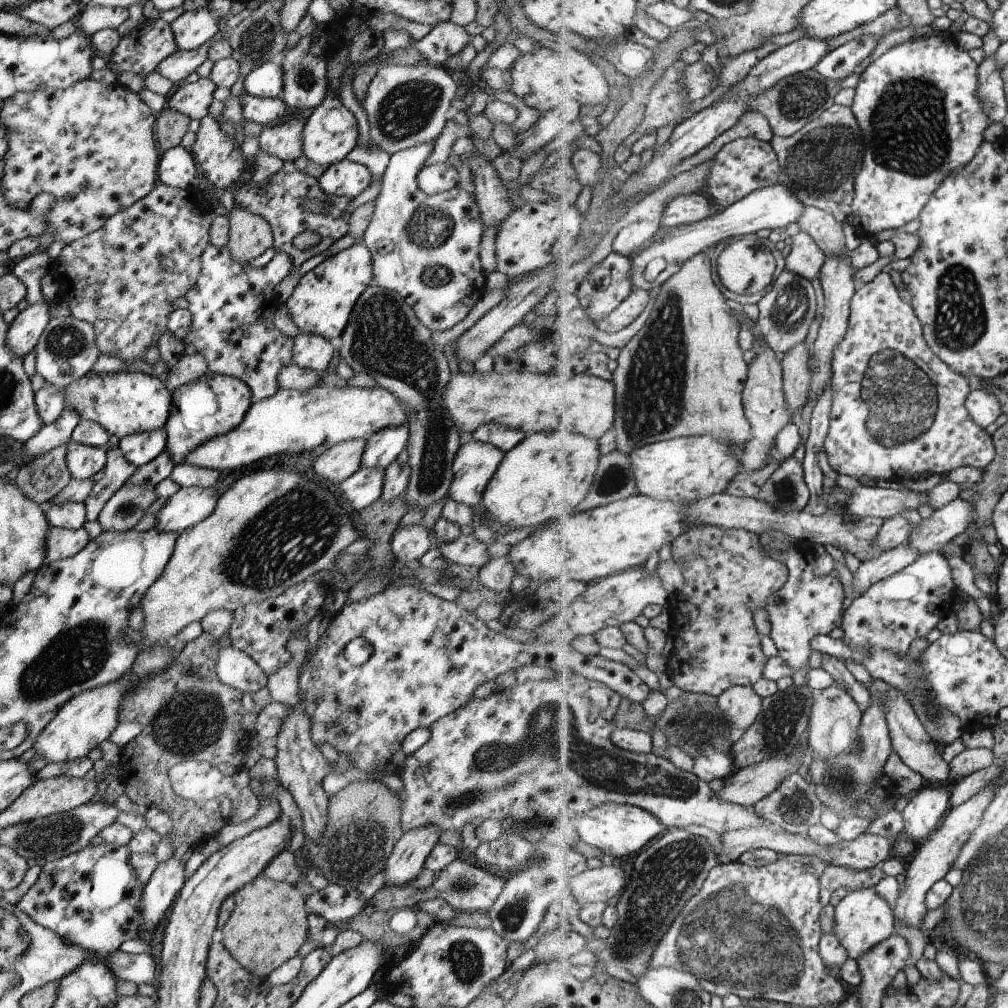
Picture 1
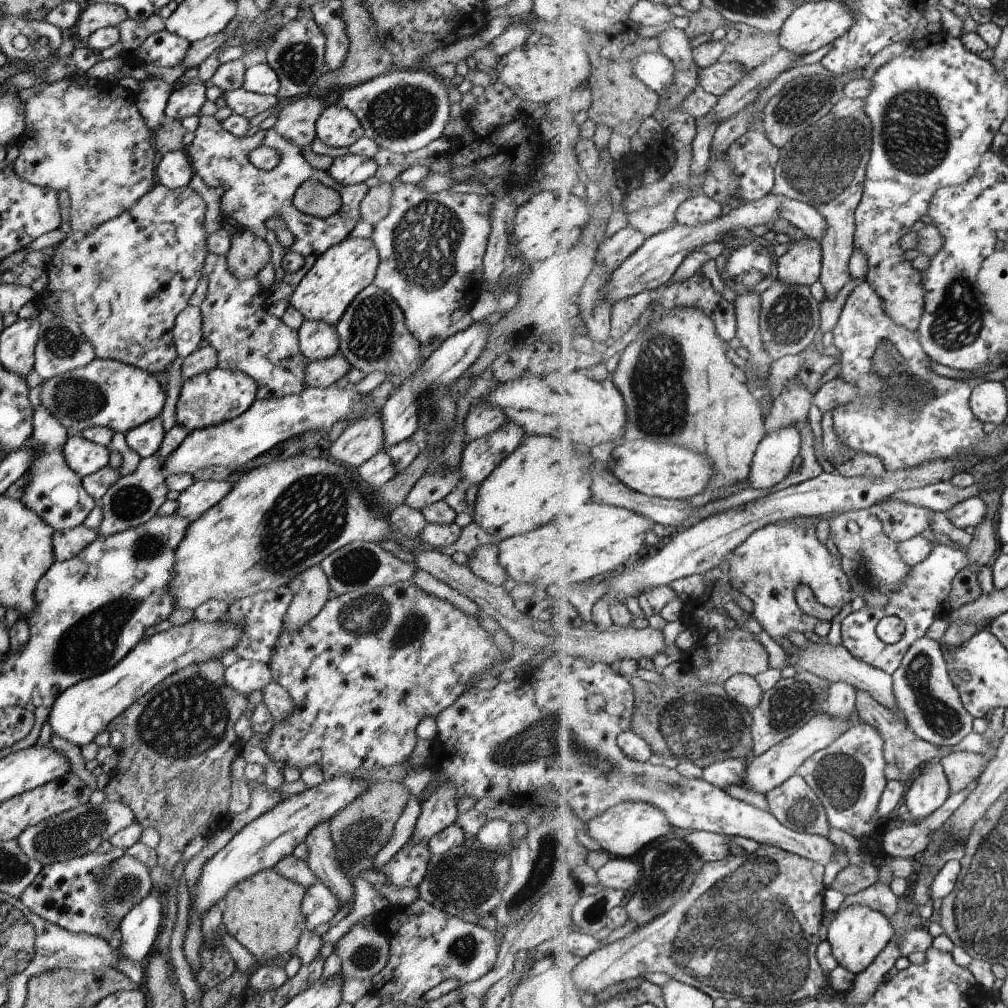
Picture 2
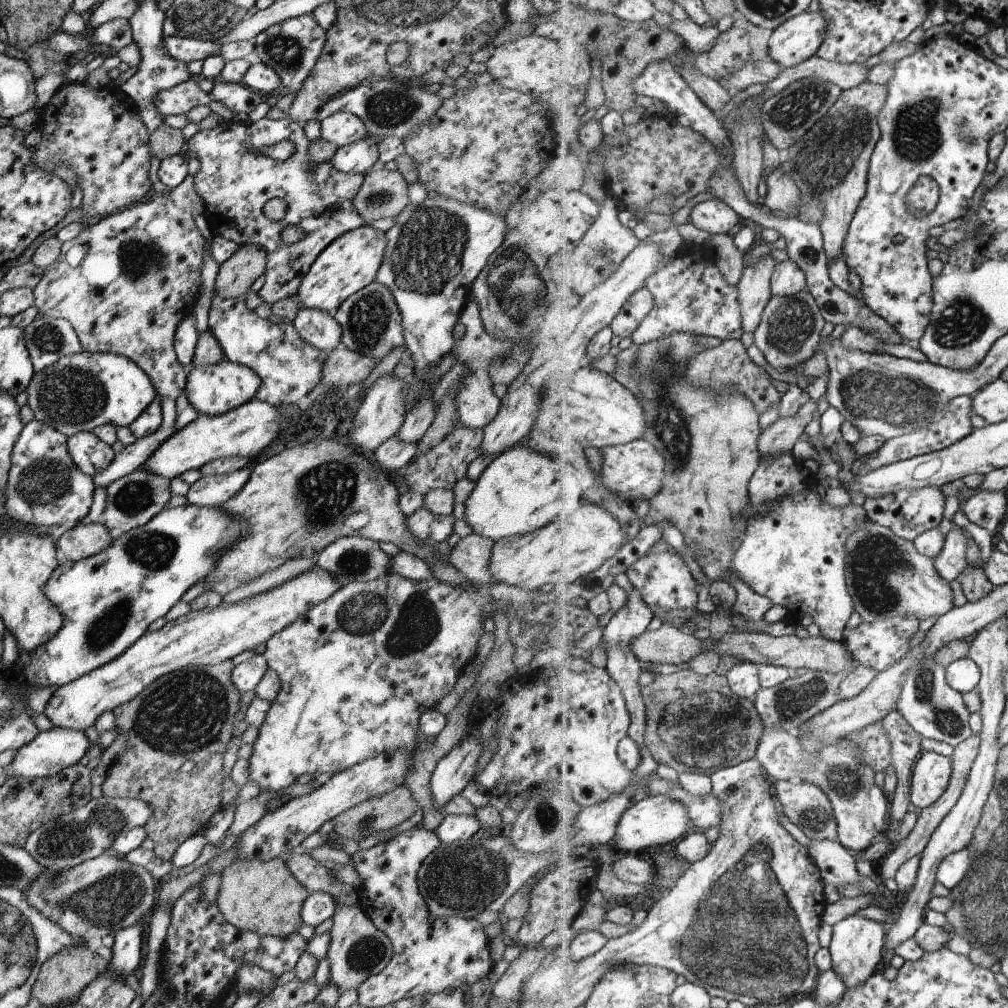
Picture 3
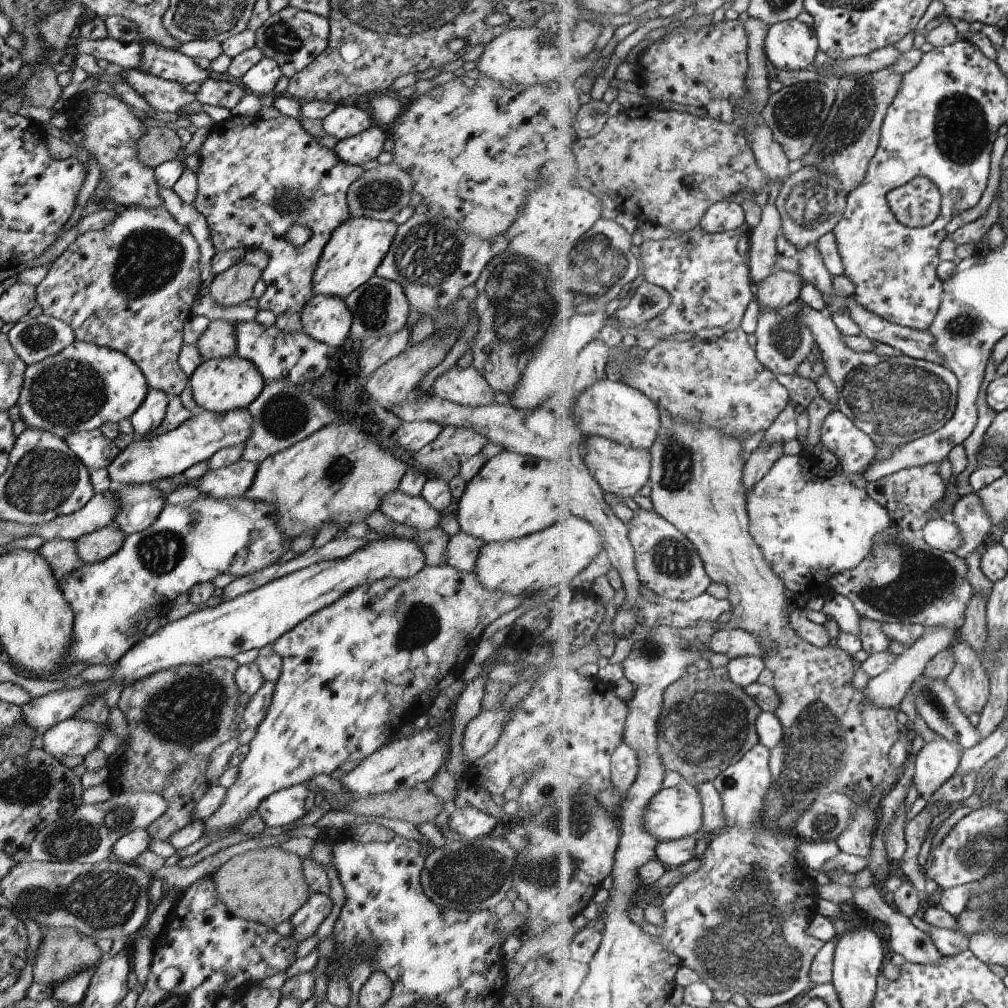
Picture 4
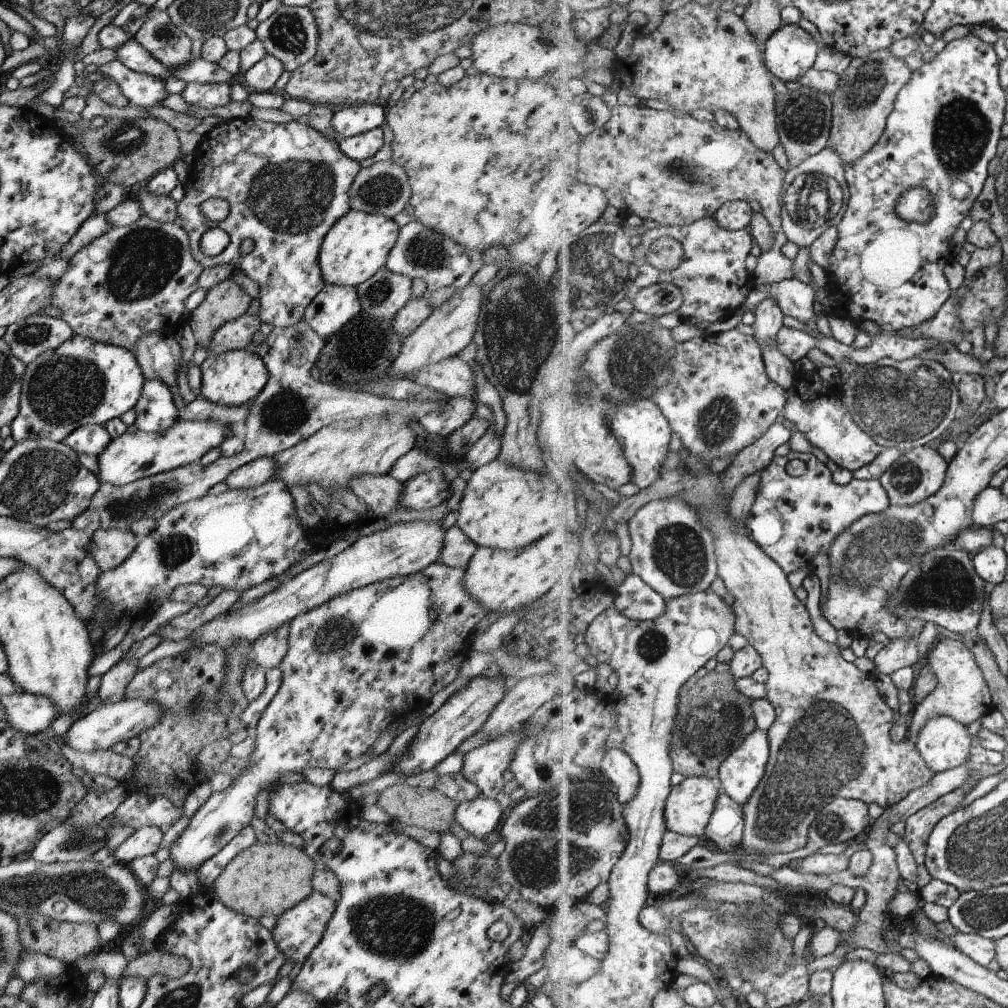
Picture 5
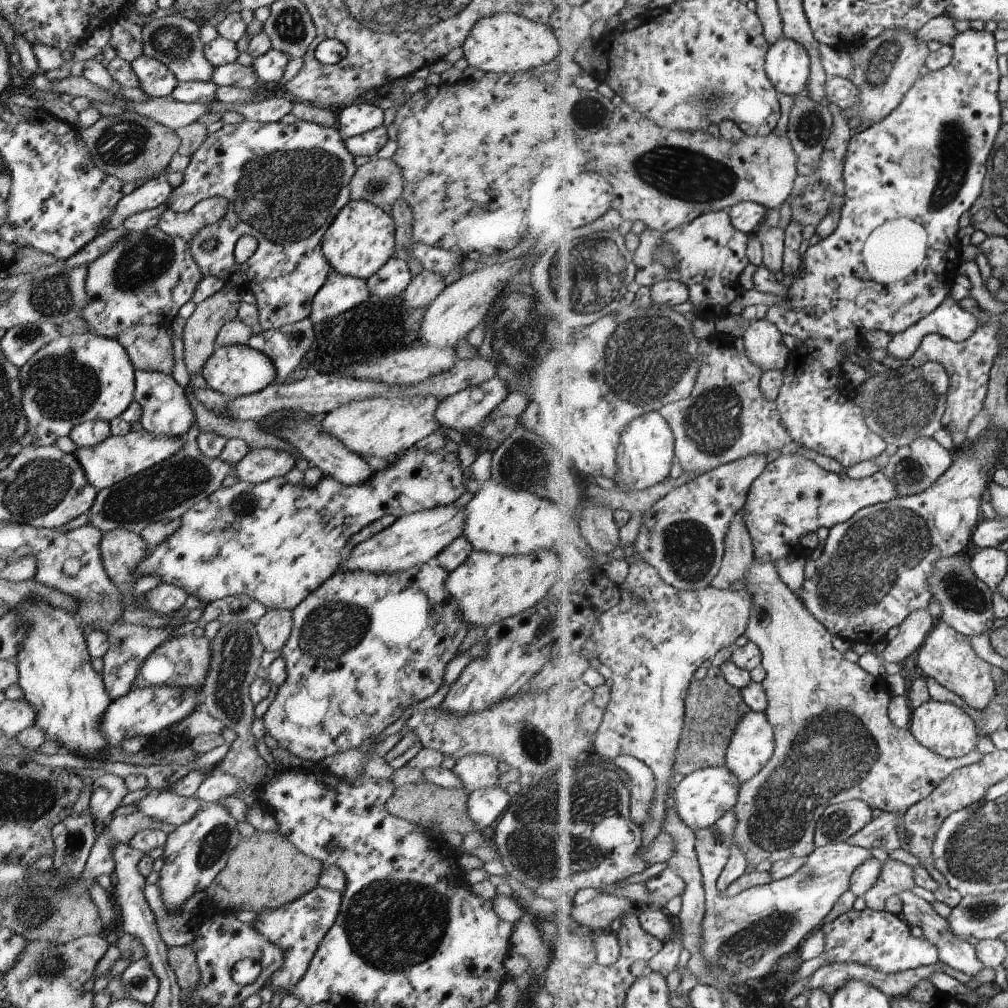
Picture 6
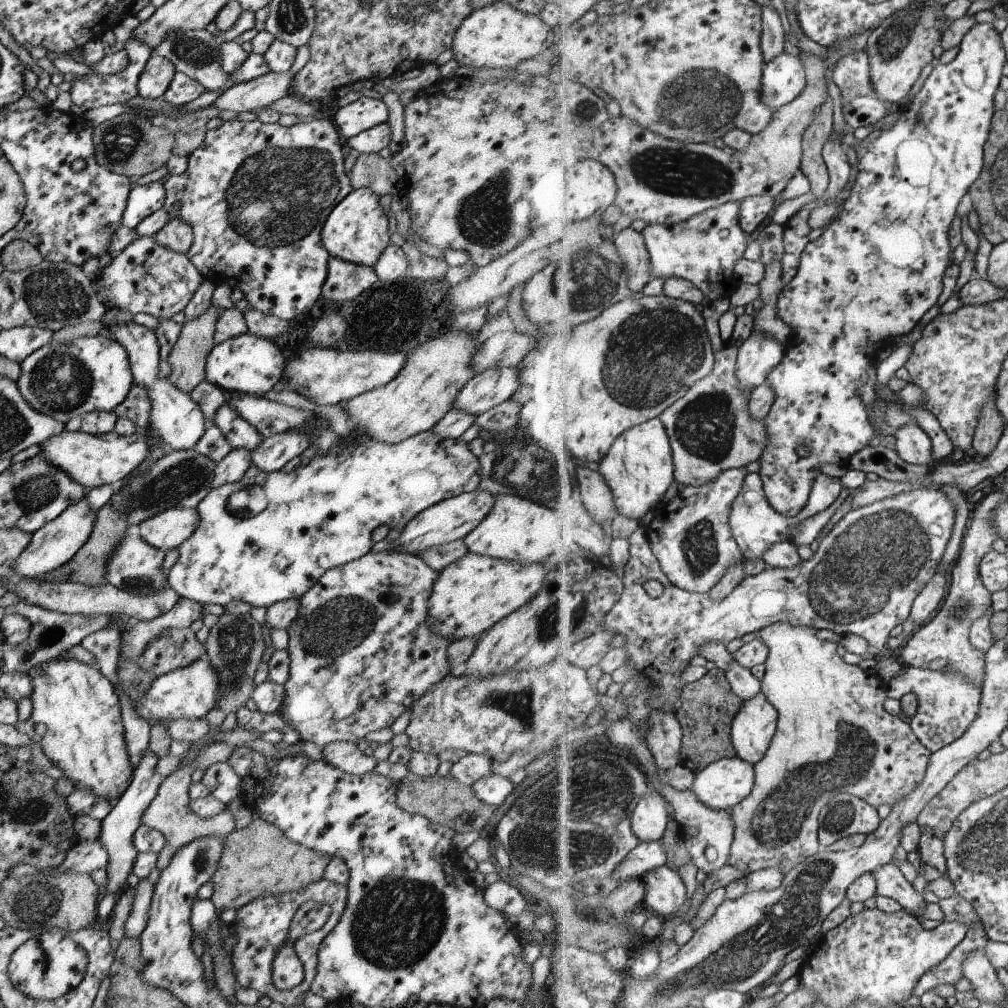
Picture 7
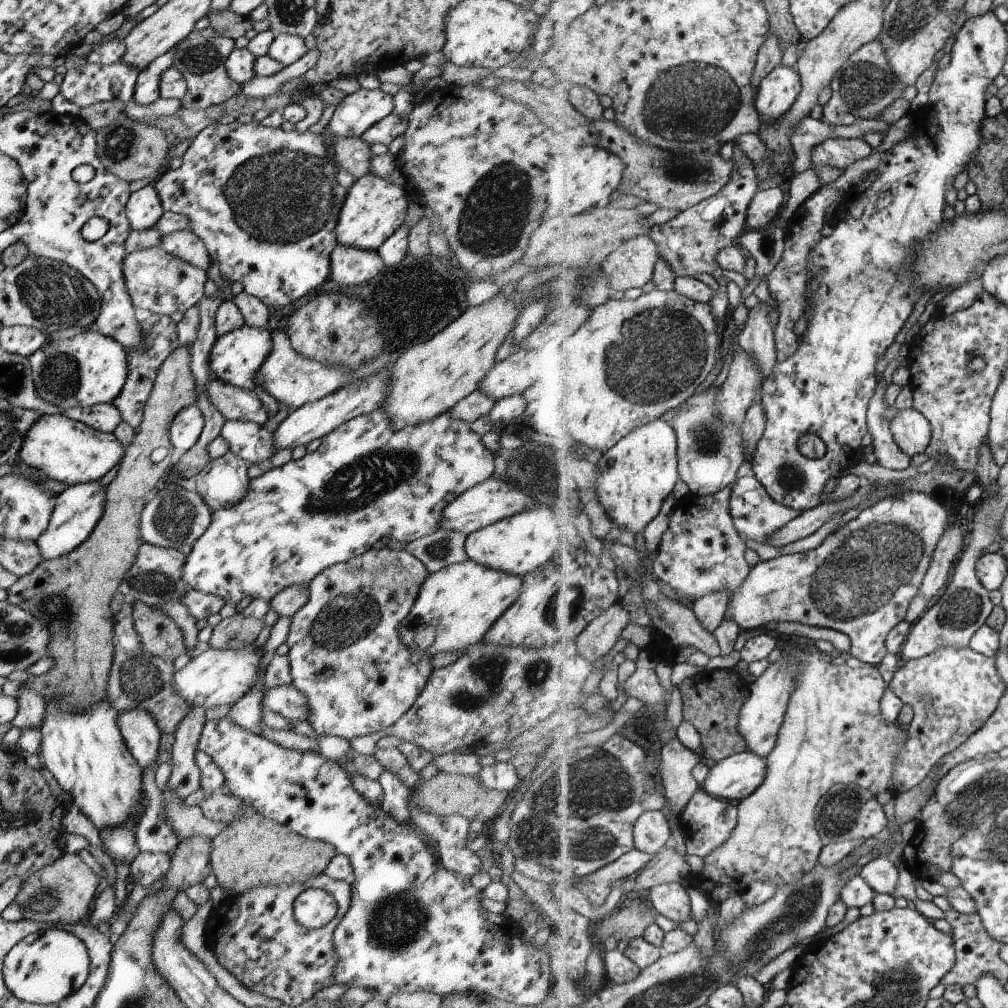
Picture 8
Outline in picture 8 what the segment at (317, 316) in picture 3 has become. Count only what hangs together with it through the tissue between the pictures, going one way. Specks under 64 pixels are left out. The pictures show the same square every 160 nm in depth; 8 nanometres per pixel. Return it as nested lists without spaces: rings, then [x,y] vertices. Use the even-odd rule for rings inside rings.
[[[336,244],[330,256],[329,279],[339,286],[357,286],[374,280],[384,268],[375,250],[362,250]]]

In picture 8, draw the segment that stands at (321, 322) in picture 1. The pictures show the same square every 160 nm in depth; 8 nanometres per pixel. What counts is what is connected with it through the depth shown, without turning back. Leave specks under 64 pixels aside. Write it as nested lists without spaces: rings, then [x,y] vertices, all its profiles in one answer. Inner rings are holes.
[[[370,173],[355,180],[346,191],[337,222],[335,222],[333,232],[335,232],[336,243],[362,250],[377,251],[377,248],[403,223],[405,210],[407,210],[406,188],[406,185],[395,186],[388,178]]]

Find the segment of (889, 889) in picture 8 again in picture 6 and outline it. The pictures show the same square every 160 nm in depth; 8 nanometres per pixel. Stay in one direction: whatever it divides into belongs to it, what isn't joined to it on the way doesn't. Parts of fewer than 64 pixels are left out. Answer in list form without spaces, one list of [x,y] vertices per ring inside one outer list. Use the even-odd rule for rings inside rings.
[[[905,890],[905,892],[901,892],[898,896],[903,900],[904,910],[901,916],[910,927],[921,928],[924,933],[924,938],[929,938],[931,942],[935,942],[935,946],[939,948],[941,962],[972,978],[983,970],[984,964],[977,956],[976,946],[969,944],[969,942],[966,942],[965,940],[961,940],[959,936],[955,936],[953,930],[949,927],[948,920],[941,918],[941,916],[935,912],[935,908],[933,908],[927,900],[919,898],[919,896],[917,896],[915,892],[911,892],[911,890]]]

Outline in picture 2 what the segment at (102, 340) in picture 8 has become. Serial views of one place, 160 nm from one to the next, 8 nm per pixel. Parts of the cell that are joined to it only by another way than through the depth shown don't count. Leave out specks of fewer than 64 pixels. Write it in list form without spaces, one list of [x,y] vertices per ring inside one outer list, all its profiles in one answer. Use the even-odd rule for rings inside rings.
[[[93,357],[85,366],[52,376],[40,385],[40,404],[66,428],[67,433],[74,434],[92,426],[107,427],[114,433],[125,434],[128,430],[147,422],[147,419],[158,417],[166,396],[156,377],[147,371],[118,360],[97,357]]]

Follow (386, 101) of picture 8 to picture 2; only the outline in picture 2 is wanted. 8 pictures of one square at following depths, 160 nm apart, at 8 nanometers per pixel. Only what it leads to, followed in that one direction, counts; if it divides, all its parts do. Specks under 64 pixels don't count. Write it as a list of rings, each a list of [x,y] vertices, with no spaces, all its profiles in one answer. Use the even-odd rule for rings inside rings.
[[[336,101],[323,109],[315,121],[314,131],[316,138],[331,148],[345,148],[364,136],[364,130],[361,128],[357,117],[346,108],[337,105]]]

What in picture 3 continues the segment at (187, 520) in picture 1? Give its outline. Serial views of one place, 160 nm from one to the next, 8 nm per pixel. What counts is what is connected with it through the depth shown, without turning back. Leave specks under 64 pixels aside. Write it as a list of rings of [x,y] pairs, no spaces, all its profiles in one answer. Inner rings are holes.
[[[251,464],[239,470],[218,475],[201,476],[189,485],[185,495],[188,502],[200,507],[221,507],[247,482],[252,471]]]

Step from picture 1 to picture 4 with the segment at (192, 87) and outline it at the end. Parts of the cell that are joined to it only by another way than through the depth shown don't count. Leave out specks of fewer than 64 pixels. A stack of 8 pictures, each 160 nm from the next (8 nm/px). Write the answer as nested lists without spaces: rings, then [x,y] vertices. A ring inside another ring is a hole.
[[[122,68],[118,75],[157,112],[176,112],[180,106],[195,101],[194,94],[185,91],[178,82],[153,76],[139,68]]]

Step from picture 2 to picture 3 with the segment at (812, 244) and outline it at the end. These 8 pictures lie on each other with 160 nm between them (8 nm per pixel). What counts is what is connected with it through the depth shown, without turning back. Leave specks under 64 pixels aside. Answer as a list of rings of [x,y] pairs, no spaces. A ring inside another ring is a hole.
[[[790,258],[778,262],[771,279],[774,296],[788,297],[808,288],[805,271]]]

